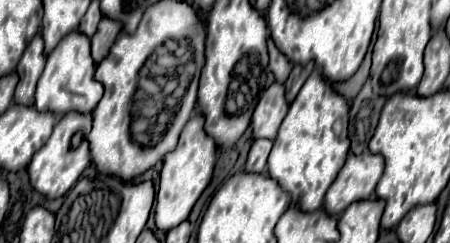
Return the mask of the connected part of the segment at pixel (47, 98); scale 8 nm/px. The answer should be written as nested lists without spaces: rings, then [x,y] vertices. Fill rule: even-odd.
[[[72,31],[72,35],[66,35],[60,41],[60,47],[56,47],[56,51],[52,51],[52,55],[46,57],[46,67],[38,79],[36,95],[34,95],[36,109],[40,111],[48,109],[52,113],[68,113],[68,111],[90,113],[94,111],[94,107],[104,95],[104,87],[98,81],[94,81],[96,63],[92,63],[88,43],[90,39],[84,33]]]

